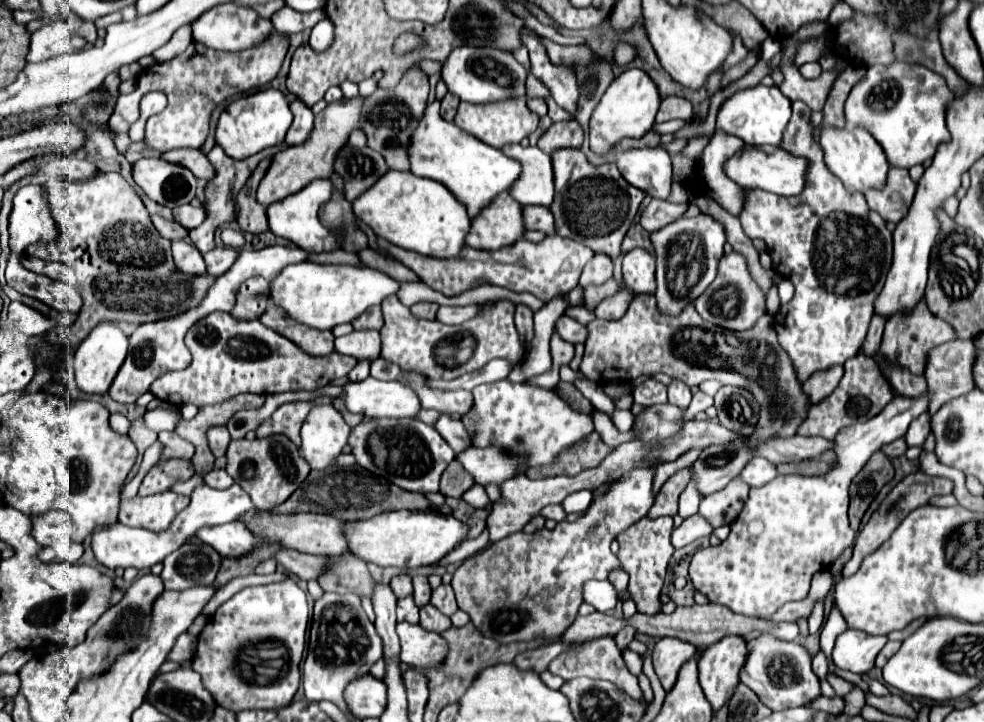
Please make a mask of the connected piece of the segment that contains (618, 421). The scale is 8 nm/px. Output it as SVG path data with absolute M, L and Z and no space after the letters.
M614 409L612 415L610 415L610 421L616 425L616 429L620 431L630 431L632 425L634 425L634 415L632 411L620 411L620 409Z

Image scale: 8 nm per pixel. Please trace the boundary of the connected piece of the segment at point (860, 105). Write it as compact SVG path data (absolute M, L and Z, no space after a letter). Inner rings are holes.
M890 63L890 65L872 65L868 67L864 79L860 79L844 105L846 127L864 127L884 149L892 167L910 169L922 165L926 159L932 159L940 143L948 143L950 133L946 129L946 105L952 101L952 91L948 89L944 77L916 63Z

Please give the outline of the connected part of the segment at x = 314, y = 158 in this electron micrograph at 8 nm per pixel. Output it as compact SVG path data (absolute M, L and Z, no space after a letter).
M358 95L354 99L348 99L346 103L342 103L342 101L330 103L322 113L316 115L314 129L310 131L310 137L302 145L292 145L284 151L276 153L272 157L272 163L270 163L264 179L260 181L258 201L262 205L270 205L270 203L280 201L288 195L298 193L300 189L304 189L306 185L310 185L316 179L330 179L330 175L334 173L332 161L336 157L336 151L348 141L350 131L360 125L360 105L362 105L362 101L364 99Z

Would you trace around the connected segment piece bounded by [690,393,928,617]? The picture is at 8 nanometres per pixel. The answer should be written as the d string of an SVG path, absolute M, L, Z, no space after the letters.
M928 393L918 399L896 399L866 423L844 427L834 443L844 443L844 453L836 451L832 469L824 475L778 475L762 487L750 489L742 513L730 525L730 535L716 547L694 553L690 579L710 603L724 605L746 617L770 617L788 601L808 595L814 573L824 571L846 547L854 543L848 523L848 487L874 451L906 435L912 419L928 409Z

